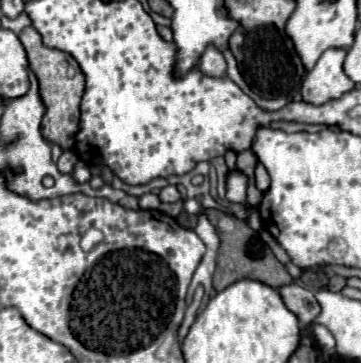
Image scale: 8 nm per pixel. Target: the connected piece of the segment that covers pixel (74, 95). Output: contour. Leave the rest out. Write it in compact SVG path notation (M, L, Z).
M28 26L20 32L20 42L28 54L28 64L30 64L30 70L36 74L38 78L38 86L40 86L40 98L46 106L46 114L42 118L42 136L52 142L52 144L58 144L62 150L72 150L74 146L74 134L78 130L78 122L80 122L80 98L82 98L82 92L84 92L84 76L80 72L80 66L78 62L66 54L66 52L60 52L60 50L52 50L52 48L46 48L42 44L42 38L40 34Z

